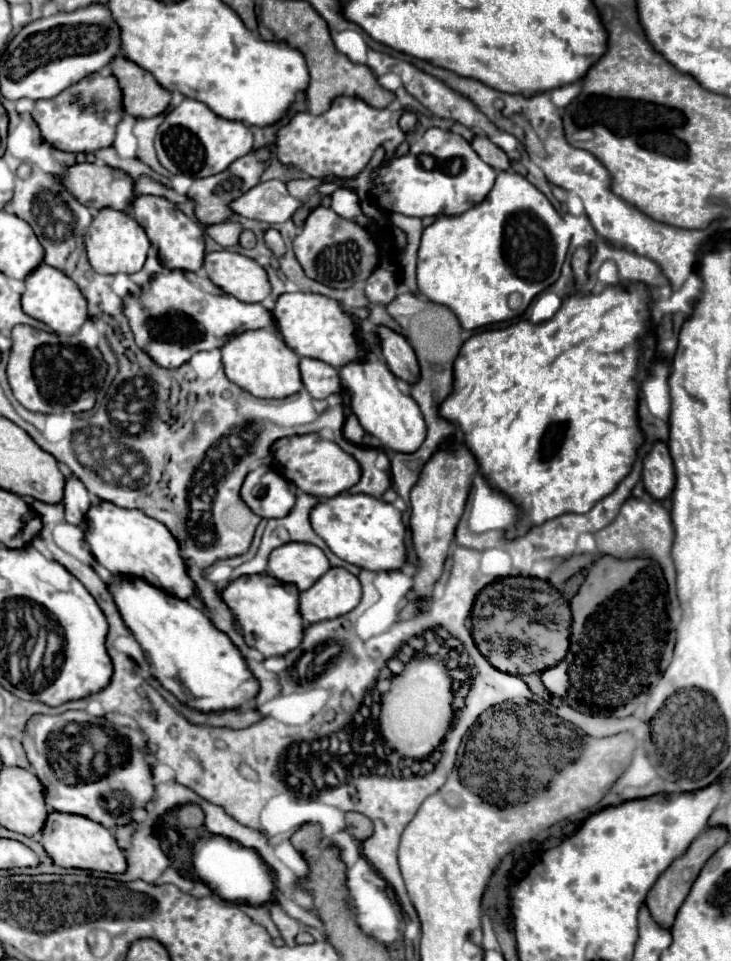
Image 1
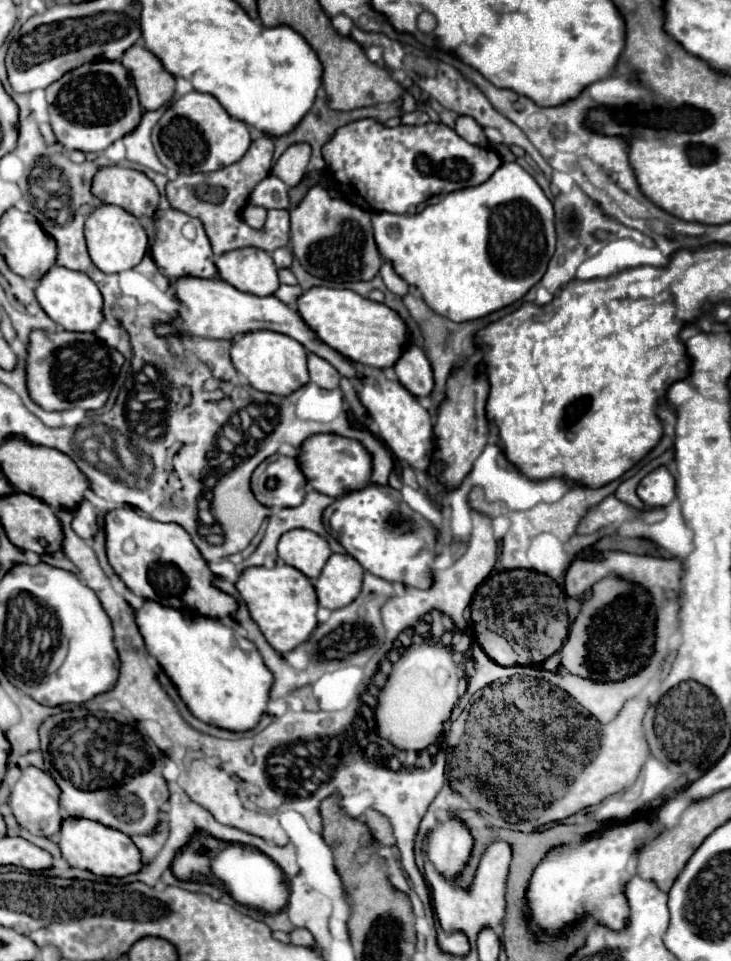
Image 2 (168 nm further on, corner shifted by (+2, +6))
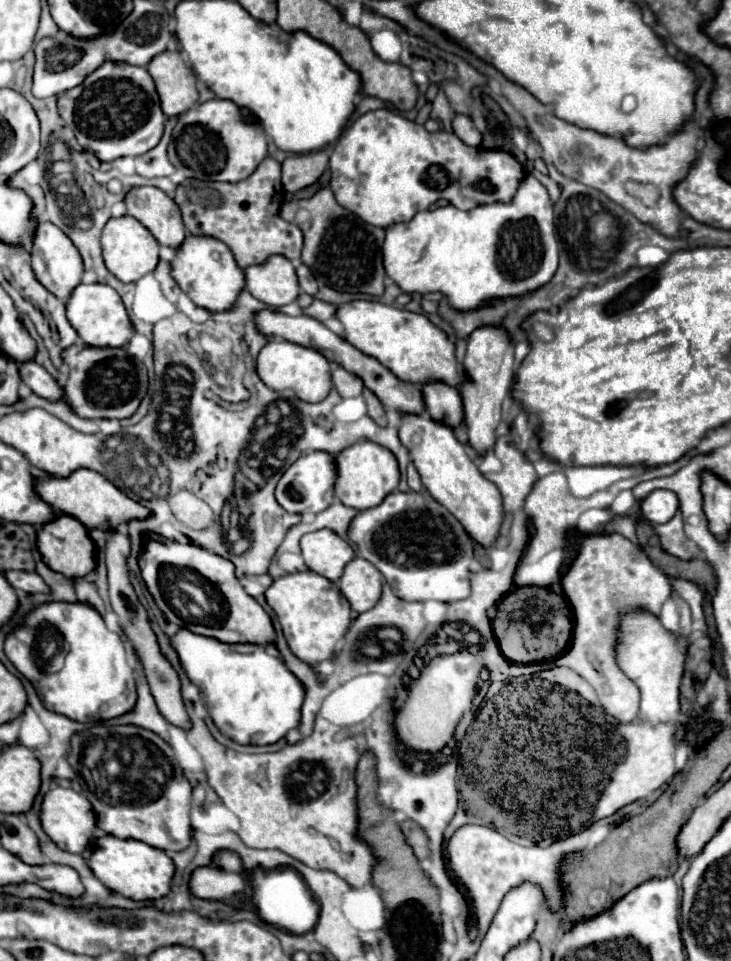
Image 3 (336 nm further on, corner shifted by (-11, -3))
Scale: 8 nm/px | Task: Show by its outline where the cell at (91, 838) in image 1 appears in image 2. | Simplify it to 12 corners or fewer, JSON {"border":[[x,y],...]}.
{"border":[[63,820],[63,858],[97,876],[143,868],[133,840],[93,820]]}

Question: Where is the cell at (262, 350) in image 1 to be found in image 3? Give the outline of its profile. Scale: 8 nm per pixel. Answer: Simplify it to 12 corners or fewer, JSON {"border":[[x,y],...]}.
{"border":[[270,339],[258,377],[306,403],[330,389],[330,363],[314,349]]}

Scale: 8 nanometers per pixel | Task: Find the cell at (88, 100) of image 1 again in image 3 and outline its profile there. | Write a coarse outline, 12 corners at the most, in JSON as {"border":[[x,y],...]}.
{"border":[[112,61],[60,93],[100,161],[142,155],[166,121],[146,67]]}

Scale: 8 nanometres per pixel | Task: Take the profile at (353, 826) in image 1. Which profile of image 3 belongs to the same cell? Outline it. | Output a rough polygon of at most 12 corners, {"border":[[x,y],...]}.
{"border":[[414,821],[400,829],[418,859],[426,859],[428,837]]}

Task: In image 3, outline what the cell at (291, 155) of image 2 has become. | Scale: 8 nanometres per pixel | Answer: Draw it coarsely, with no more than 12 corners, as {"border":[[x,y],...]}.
{"border":[[328,153],[292,155],[282,163],[282,185],[296,193],[320,179]]}

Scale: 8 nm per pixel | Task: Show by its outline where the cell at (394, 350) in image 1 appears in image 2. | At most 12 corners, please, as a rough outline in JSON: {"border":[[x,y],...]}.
{"border":[[407,346],[395,374],[403,388],[423,398],[433,392],[431,364]]}

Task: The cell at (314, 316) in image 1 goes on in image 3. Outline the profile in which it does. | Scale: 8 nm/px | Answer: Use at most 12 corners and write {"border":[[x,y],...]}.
{"border":[[336,307],[344,339],[408,383],[458,383],[454,343],[426,315]]}

